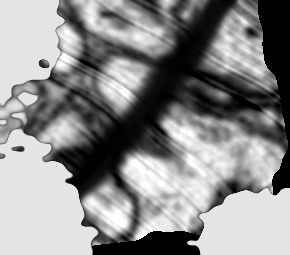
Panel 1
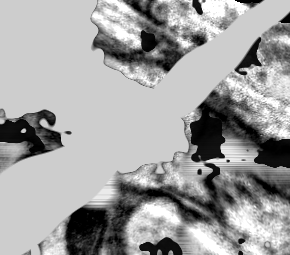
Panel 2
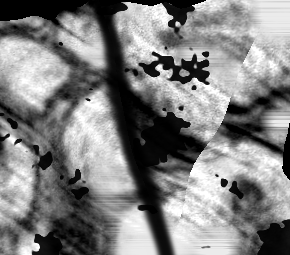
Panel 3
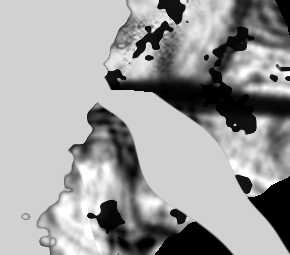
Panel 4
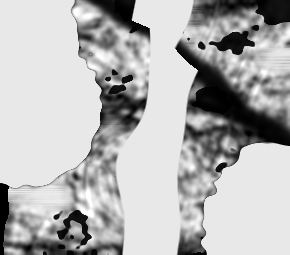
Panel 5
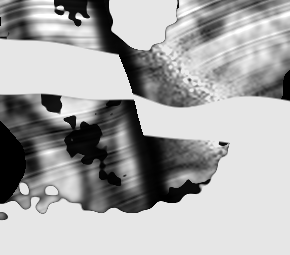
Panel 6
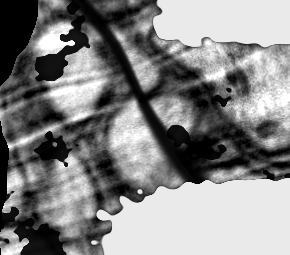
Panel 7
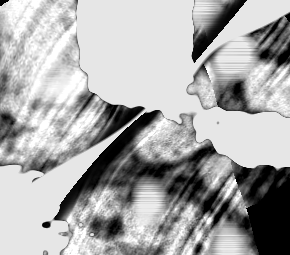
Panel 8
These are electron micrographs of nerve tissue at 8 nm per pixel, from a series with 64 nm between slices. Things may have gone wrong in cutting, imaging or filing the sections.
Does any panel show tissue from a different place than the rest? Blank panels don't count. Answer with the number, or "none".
5

